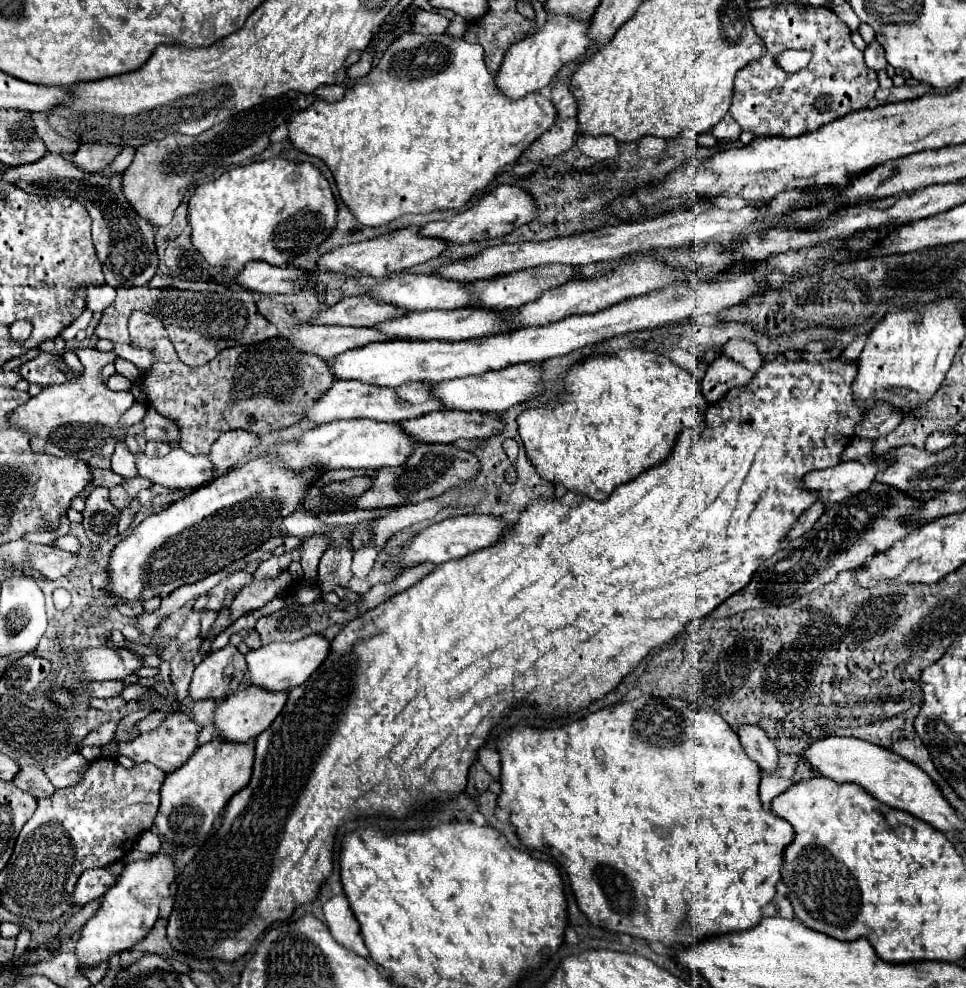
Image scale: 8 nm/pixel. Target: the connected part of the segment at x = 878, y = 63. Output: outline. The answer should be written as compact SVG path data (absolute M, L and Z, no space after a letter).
M874 39L872 43L868 43L866 51L864 51L864 59L866 59L866 65L874 71L880 71L880 69L886 69L886 59L884 59L884 49L880 49L880 43Z

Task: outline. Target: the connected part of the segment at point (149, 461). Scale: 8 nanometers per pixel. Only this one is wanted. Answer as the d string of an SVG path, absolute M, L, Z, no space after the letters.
M180 447L166 457L150 457L138 449L136 469L140 477L168 489L196 489L214 479L214 469L206 455L194 457Z

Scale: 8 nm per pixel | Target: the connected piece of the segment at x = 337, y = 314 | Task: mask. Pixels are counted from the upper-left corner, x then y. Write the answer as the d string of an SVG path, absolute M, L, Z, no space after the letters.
M346 297L328 309L316 311L308 323L310 325L348 325L348 327L368 327L376 325L376 321L384 321L388 317L400 317L404 313L396 313L390 305L376 305L376 301L368 301L368 297Z

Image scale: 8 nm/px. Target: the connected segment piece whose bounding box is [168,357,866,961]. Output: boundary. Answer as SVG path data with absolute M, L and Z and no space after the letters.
M838 357L826 359L824 363L806 359L764 359L762 367L754 373L746 387L730 389L720 401L708 407L706 425L702 431L684 429L678 435L676 445L666 461L640 473L634 481L616 487L604 503L572 491L564 493L560 499L534 499L530 505L526 505L518 521L512 523L512 529L508 529L498 543L474 551L466 557L436 565L422 581L410 589L352 619L334 637L326 661L300 687L288 691L288 701L280 715L264 733L260 733L260 737L256 737L256 759L250 783L240 793L236 793L232 801L228 801L222 827L206 841L206 845L196 855L198 859L194 857L194 861L178 877L178 893L174 899L174 909L168 917L168 939L172 947L180 953L188 953L200 959L240 959L248 953L252 943L270 923L290 917L298 905L316 899L322 881L332 873L334 835L346 819L378 813L402 819L418 803L418 799L444 801L452 795L458 795L466 787L468 769L474 763L478 749L486 743L490 727L514 705L522 701L536 703L540 705L540 713L544 717L574 713L582 707L588 707L588 703L602 699L606 693L616 689L622 677L634 671L650 649L664 645L680 631L684 631L690 621L704 619L720 603L744 589L762 561L778 551L776 547L780 547L780 543L786 539L788 529L796 523L796 519L810 505L814 505L816 493L804 489L804 475L814 469L838 465L850 439L856 437L856 425L866 417L866 409L856 407L852 397L852 383L856 373L856 361L842 361Z

